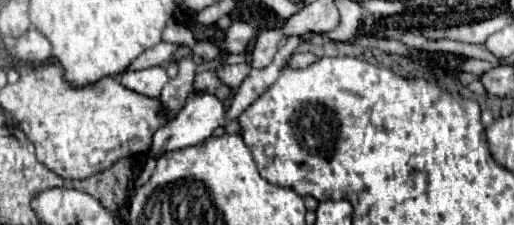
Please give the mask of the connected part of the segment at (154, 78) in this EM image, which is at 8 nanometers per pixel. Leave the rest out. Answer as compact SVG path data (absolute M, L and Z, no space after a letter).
M148 67L142 71L126 71L120 75L120 83L140 95L160 97L162 87L168 81L168 73L164 67Z

